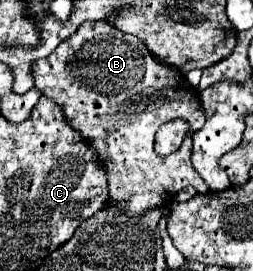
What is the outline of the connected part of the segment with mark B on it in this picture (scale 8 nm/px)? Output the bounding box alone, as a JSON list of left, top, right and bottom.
[31,21,209,219]

